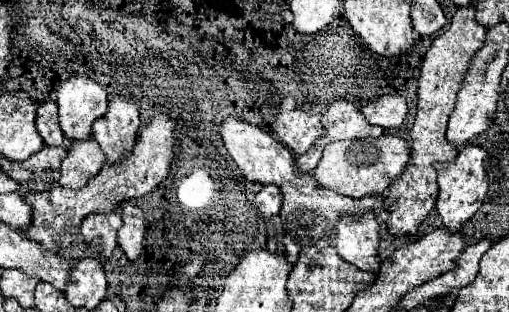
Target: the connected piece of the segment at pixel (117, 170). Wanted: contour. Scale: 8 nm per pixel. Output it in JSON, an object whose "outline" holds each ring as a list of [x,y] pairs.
{"outline":[[[157,114],[151,118],[147,128],[137,136],[133,150],[119,162],[105,162],[81,190],[71,190],[63,186],[55,186],[47,192],[29,192],[25,202],[33,206],[33,224],[25,232],[27,238],[39,242],[43,250],[59,252],[73,242],[73,232],[79,230],[81,220],[91,212],[107,212],[113,210],[115,204],[127,198],[137,198],[149,194],[157,188],[169,174],[169,166],[173,162],[173,146],[175,146],[175,126],[177,122],[165,114]]]}

